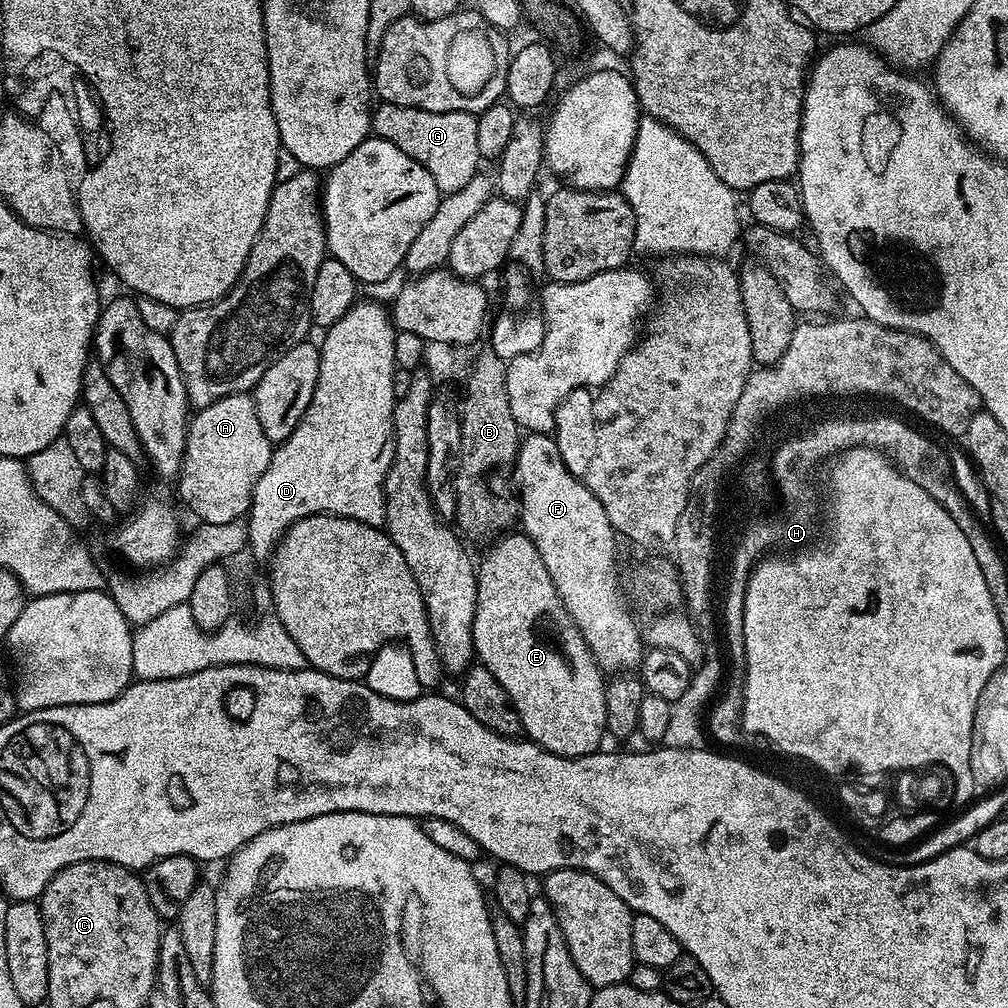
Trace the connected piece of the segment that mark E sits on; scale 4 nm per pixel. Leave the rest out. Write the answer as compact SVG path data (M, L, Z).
M513 534L501 537L498 543L486 556L486 560L480 565L476 576L476 613L474 614L474 626L472 627L472 647L479 663L494 678L498 678L498 686L506 690L510 702L520 719L520 726L523 735L538 747L543 748L545 752L552 752L556 756L590 756L601 747L600 739L605 739L606 729L606 687L605 673L601 672L600 667L592 656L592 649L582 638L576 621L572 619L571 614L564 606L564 601L560 599L560 593L556 590L556 583L552 580L552 575L548 573L548 567L544 565L544 559L538 554L534 542L523 534Z

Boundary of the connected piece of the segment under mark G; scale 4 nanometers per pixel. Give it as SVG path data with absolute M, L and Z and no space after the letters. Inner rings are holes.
M377 103L372 112L371 131L381 136L386 142L394 142L398 150L410 154L426 170L430 170L430 178L438 186L442 194L462 190L464 186L478 173L482 164L482 157L478 154L478 122L476 116L470 112L431 112L405 104Z

